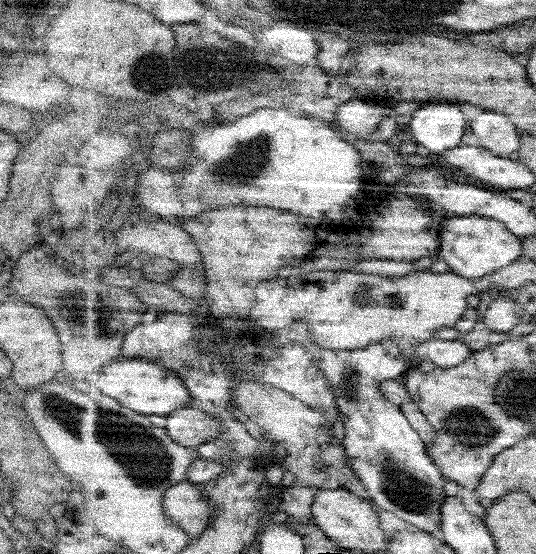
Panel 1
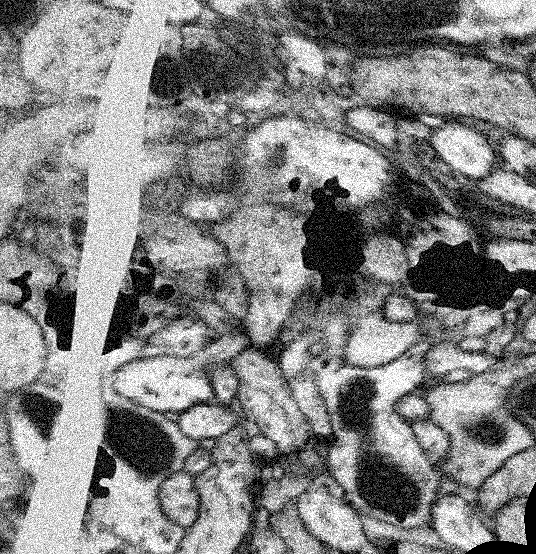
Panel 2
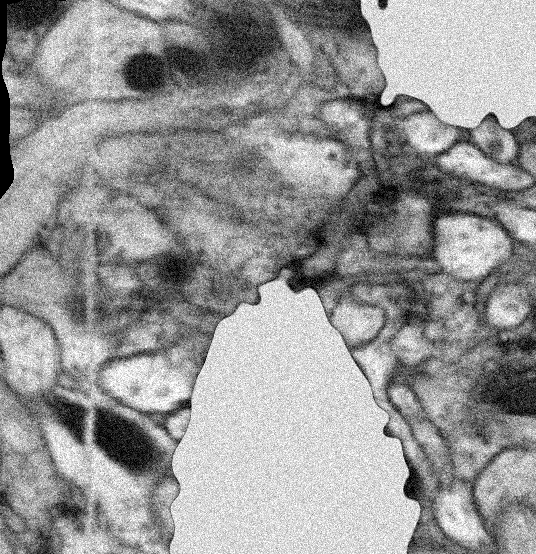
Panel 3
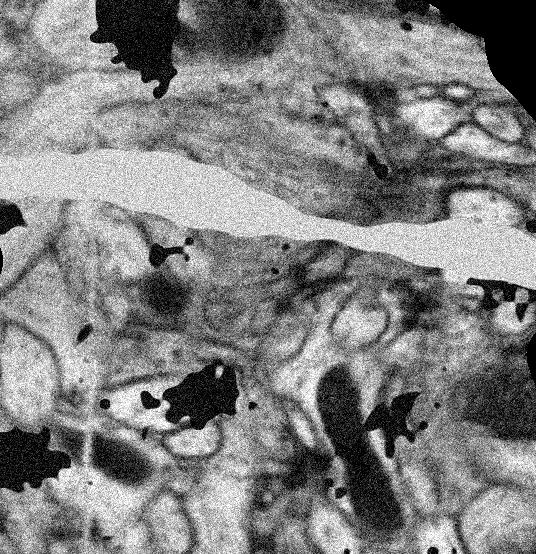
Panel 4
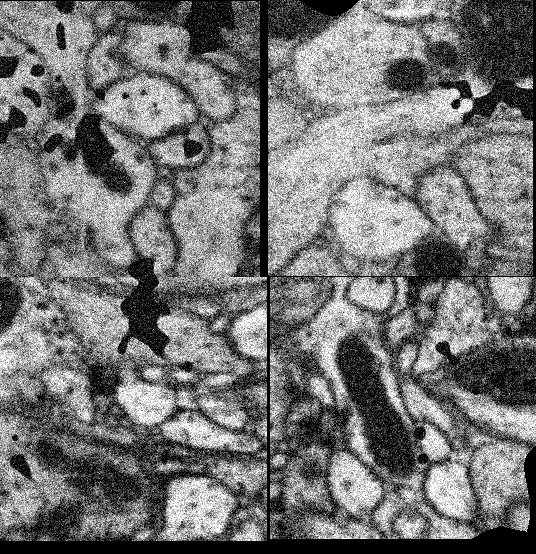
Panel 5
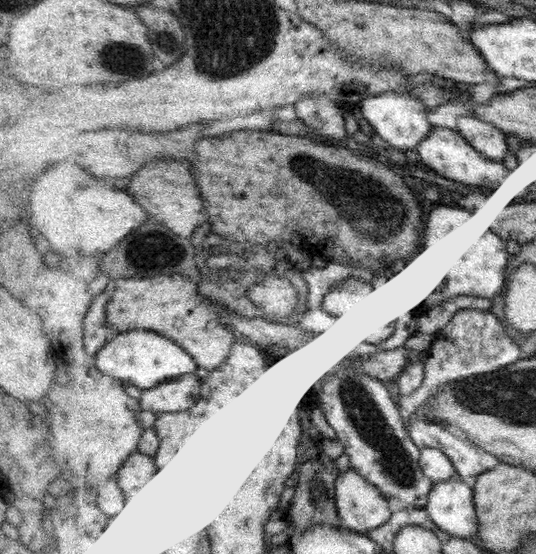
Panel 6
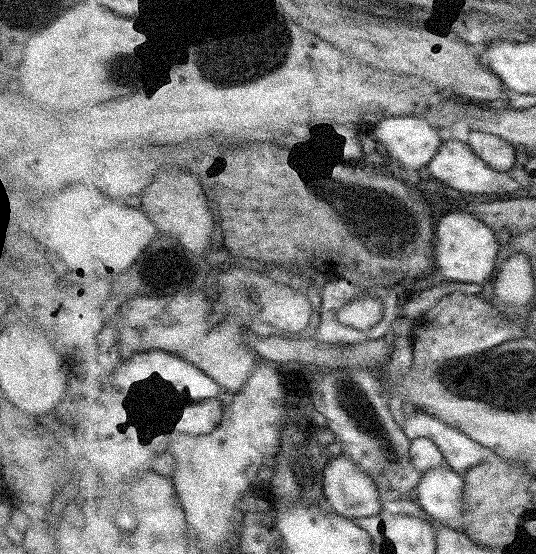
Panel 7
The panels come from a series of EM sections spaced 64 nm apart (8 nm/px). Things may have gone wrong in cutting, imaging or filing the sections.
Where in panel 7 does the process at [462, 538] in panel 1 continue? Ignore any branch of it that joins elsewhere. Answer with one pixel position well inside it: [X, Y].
[440, 491]

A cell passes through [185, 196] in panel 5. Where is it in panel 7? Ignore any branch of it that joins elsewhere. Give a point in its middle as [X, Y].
[212, 471]

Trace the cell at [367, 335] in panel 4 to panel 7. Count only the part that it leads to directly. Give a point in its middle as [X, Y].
[365, 313]

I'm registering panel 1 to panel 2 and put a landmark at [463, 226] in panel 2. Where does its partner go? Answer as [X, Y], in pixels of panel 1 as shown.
[418, 202]

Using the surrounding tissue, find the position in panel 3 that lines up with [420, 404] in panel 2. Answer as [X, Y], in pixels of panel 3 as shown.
[406, 393]

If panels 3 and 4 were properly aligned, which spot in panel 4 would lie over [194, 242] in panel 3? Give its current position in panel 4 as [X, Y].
[180, 268]

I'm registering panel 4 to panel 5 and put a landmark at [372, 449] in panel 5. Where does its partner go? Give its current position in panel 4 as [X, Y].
[352, 497]

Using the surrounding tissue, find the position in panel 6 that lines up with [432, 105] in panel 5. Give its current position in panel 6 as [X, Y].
[155, 96]

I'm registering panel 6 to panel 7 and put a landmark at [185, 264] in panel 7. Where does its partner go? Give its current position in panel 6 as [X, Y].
[170, 246]

